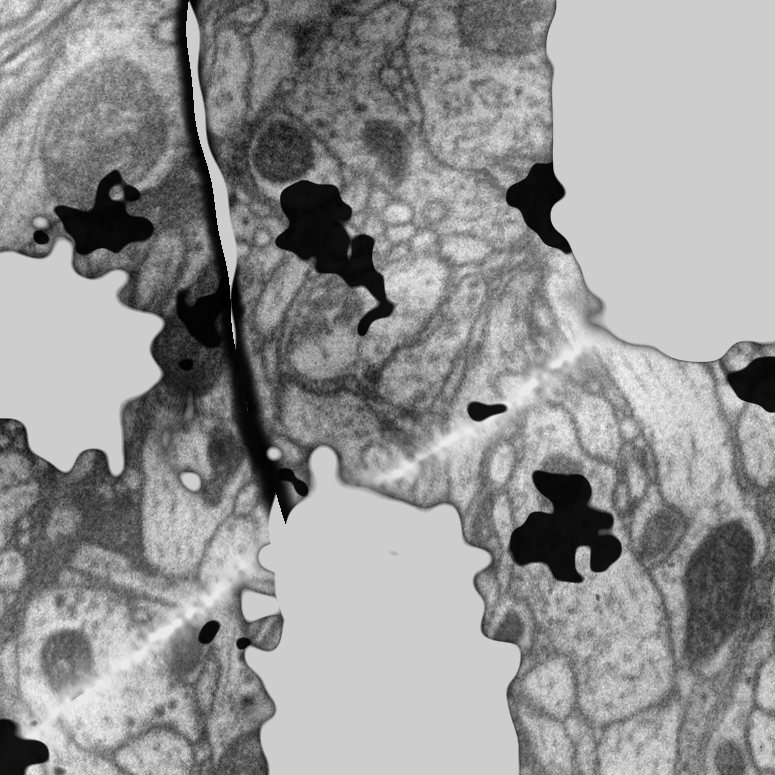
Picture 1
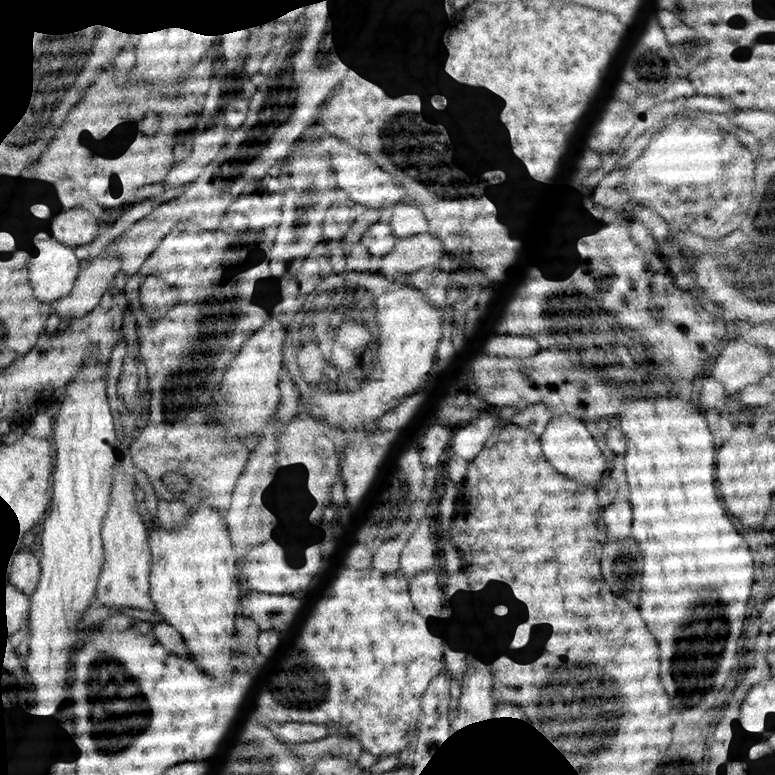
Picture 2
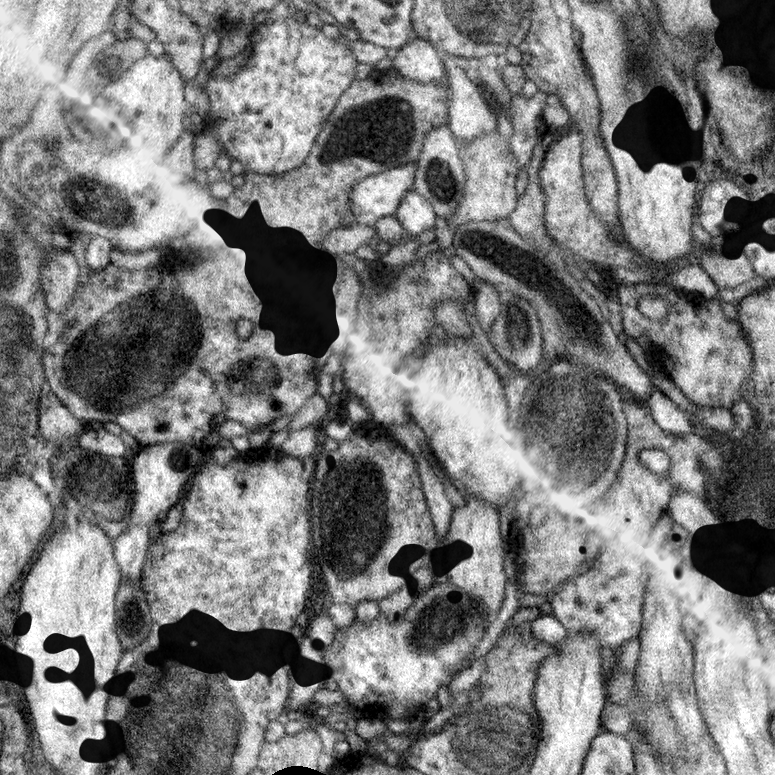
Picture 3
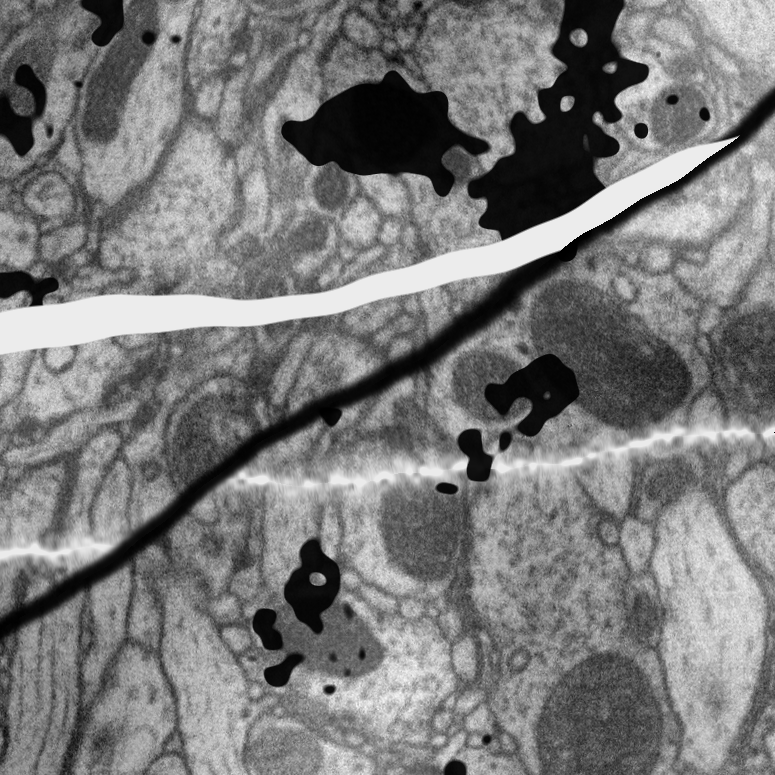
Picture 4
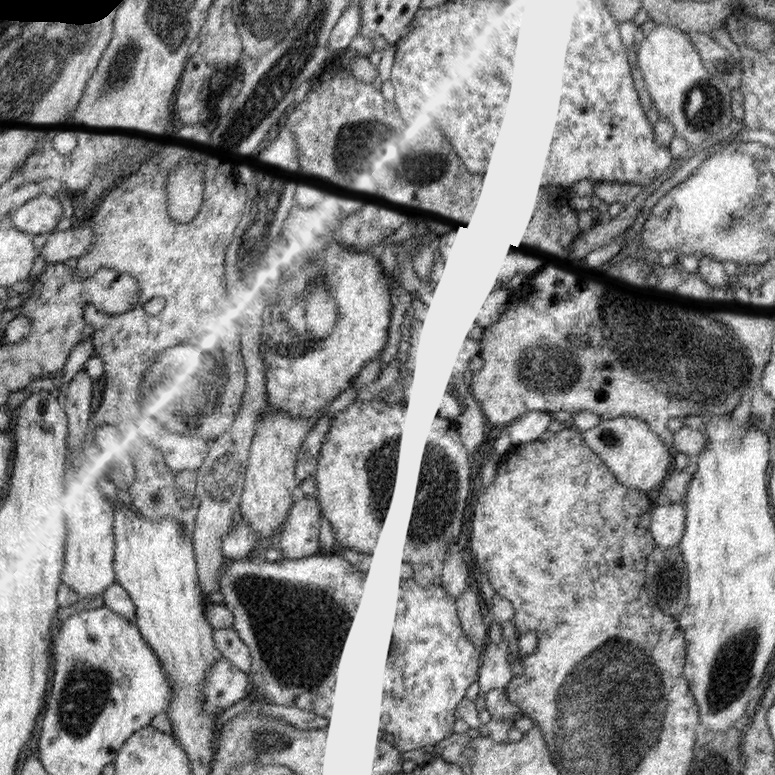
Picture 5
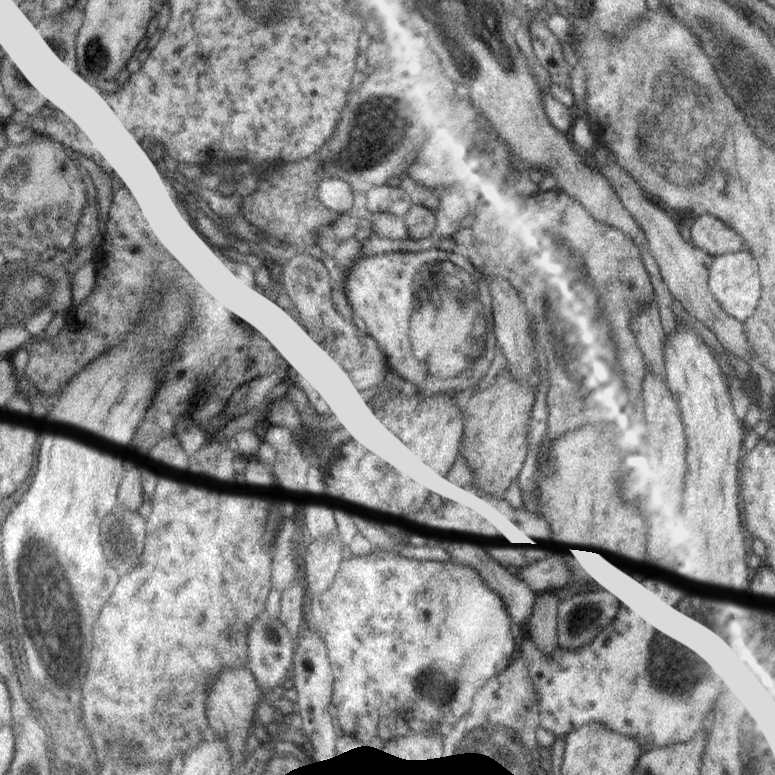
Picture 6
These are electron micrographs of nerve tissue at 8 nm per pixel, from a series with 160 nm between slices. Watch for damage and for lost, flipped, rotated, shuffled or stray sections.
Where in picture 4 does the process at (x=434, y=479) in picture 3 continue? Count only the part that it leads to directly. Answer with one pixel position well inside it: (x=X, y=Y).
(x=330, y=535)

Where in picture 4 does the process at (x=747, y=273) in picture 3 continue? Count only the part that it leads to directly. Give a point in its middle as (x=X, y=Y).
(x=70, y=238)

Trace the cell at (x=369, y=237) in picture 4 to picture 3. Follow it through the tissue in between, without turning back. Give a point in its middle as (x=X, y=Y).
(x=416, y=215)

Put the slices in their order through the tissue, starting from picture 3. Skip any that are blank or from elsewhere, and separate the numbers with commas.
3, 4, 5, 2, 6, 1

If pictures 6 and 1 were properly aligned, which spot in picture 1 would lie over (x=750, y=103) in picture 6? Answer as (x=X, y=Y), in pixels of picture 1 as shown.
(x=25, y=113)

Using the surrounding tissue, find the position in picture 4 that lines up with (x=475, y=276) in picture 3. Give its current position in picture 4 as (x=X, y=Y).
(x=308, y=279)

